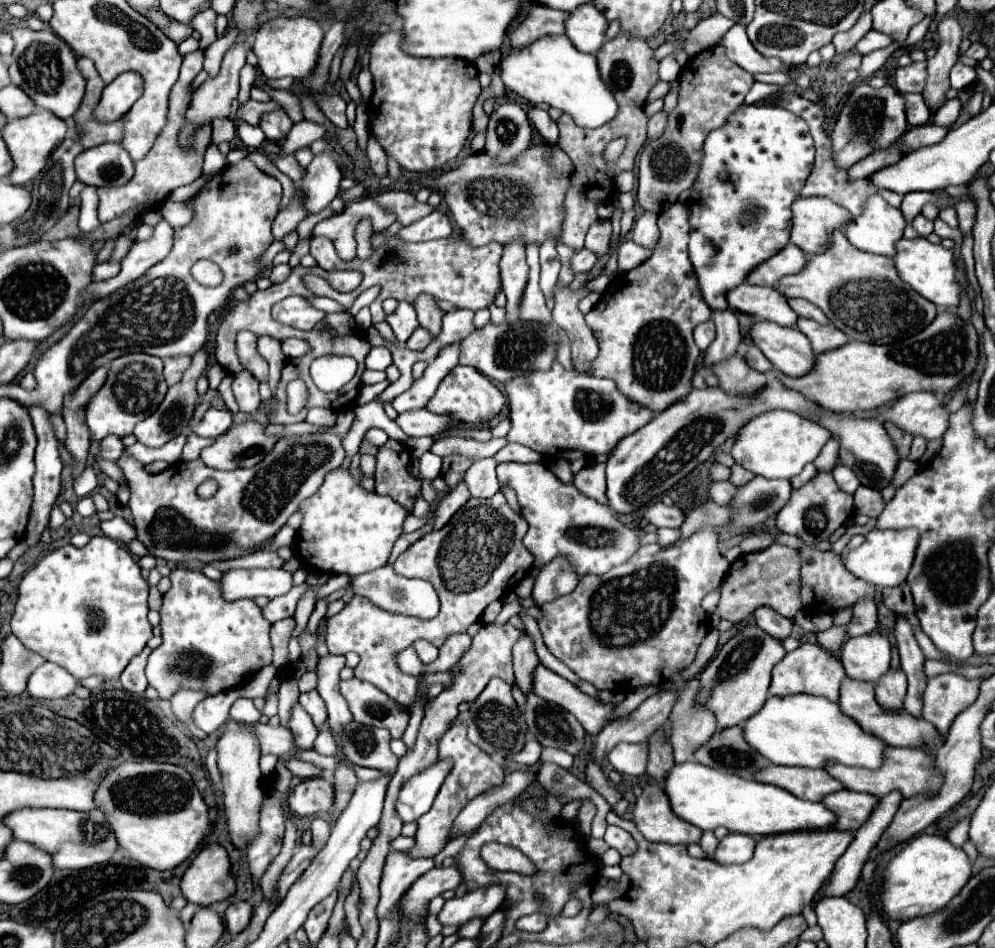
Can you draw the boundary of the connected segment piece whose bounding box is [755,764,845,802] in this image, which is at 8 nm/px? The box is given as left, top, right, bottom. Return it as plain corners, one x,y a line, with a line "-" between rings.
775,764
757,772
755,780
763,784
779,786
791,792
793,796
809,802
823,802
825,796
845,788
839,780
831,778
827,772
817,772
809,768
785,768

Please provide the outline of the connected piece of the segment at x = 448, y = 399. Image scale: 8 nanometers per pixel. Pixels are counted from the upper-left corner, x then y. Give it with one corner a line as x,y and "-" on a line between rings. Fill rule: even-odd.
457,366
455,372
449,372
449,376
445,376
445,380
439,384
435,396
429,400
425,408
435,414
443,414
463,422
489,422
505,406
507,406
507,398
491,380
487,380
481,372
477,372
471,366

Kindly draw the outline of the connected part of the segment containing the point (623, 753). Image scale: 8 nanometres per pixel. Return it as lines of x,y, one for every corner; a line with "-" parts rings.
619,742
607,754
607,760
623,776
643,776
647,764
647,744

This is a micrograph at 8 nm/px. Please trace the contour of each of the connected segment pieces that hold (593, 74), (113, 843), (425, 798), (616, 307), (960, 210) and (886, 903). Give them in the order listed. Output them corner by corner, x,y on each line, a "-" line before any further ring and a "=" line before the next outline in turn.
545,36
545,40
533,42
521,52
511,52
501,60
501,80
507,88
517,92
531,104
549,104
561,112
573,116
573,122
581,128
599,128
617,114
617,102
613,92
605,86
597,58
593,54
579,52
567,36
=
23,808
21,812
9,814
9,818
5,818
3,822
9,828
13,828
15,840
25,840
31,844
39,844
39,848
45,848
53,856
55,868
71,868
71,870
91,868
95,864
109,862
119,848
115,832
101,810
73,812
73,810
49,810
49,808
41,810
=
437,760
433,766
427,768
427,772
419,772
417,776
405,782
395,804
397,816
403,824
419,820
431,808
449,770
451,760
=
681,202
669,206
659,216
659,230
661,236
653,250
653,256
631,272
617,274
611,282
615,286
609,286
603,298
585,314
585,322
589,324
589,328
601,334
599,356
593,362
593,374
613,380
621,394
629,396
629,400
641,406
653,408
655,412
665,410
669,404
673,404
673,400
681,400
681,396
689,392
697,358
701,354
693,340
693,328
707,322
713,314
709,306
703,306
705,300
701,296
701,290
697,288
693,264
689,264
689,208
=
959,200
955,204
949,204
957,210
957,216
959,216
959,230
965,234
965,232
971,232
973,228
973,220
975,220
975,204
971,200
=
919,834
905,848
891,858
883,870
881,882
881,906
891,920
911,920
927,916
937,908
943,908
957,892
967,884
971,876
971,864
961,848
955,848
945,836

